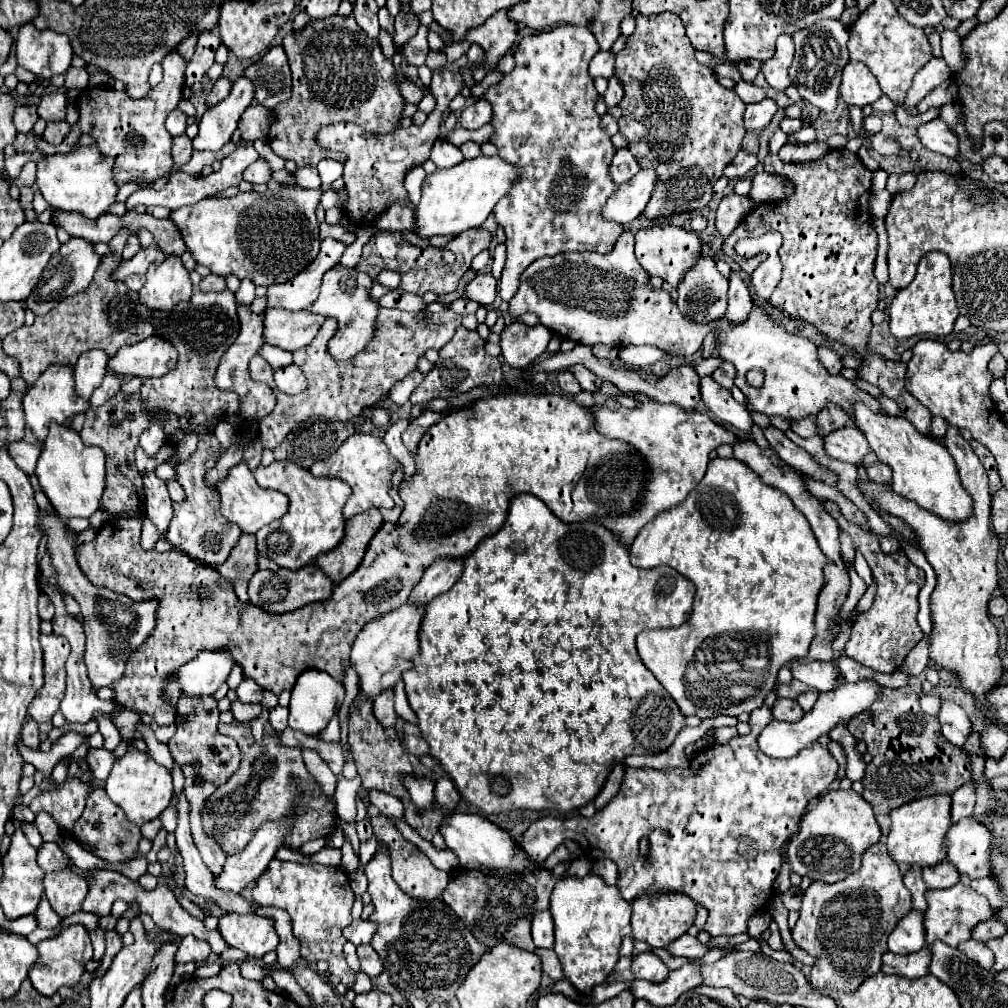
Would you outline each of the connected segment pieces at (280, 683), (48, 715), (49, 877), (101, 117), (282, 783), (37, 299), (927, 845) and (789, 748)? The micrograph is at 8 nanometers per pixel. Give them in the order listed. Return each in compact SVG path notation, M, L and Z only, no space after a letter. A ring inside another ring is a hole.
M500 393L476 399L470 405L454 409L442 421L432 425L428 433L424 433L414 458L418 473L402 481L400 485L400 499L404 501L404 511L398 523L384 521L384 525L376 531L376 537L372 537L372 541L368 543L368 549L358 569L334 587L330 599L322 603L310 603L298 611L290 611L284 615L268 613L252 605L250 601L242 603L236 597L232 583L220 581L220 577L216 577L216 569L200 565L180 551L144 551L140 545L140 519L110 517L98 529L92 543L76 547L76 561L82 573L96 587L124 593L136 601L158 601L156 631L148 635L148 641L140 645L140 649L130 653L124 677L112 683L114 701L126 709L148 713L158 725L174 723L176 709L162 701L162 689L168 683L168 675L180 665L188 663L188 659L196 657L196 653L216 649L228 649L234 663L242 667L244 677L254 679L262 689L268 689L274 695L280 695L284 689L292 689L296 677L306 669L326 671L342 683L344 673L350 667L350 651L346 651L346 645L354 641L360 627L376 615L382 615L388 609L406 603L412 587L418 585L420 577L434 563L436 557L466 557L480 543L480 539L496 533L506 519L508 503L516 493L532 493L542 499L548 509L564 523L578 523L592 517L614 517L632 511L640 499L642 481L646 475L644 463L640 461L642 457L624 441L602 437L594 429L594 419L588 409L562 395L546 393ZM448 501L456 501L458 511L450 509ZM404 529L410 529L408 535L400 535Z
M42 635L40 645L44 649L44 687L38 691L28 707L28 713L36 723L52 721L52 715L60 709L66 689L66 657L70 653L68 641L60 635Z
M62 869L60 873L46 873L44 889L52 909L58 915L68 917L80 909L80 903L88 893L88 883L70 869Z
M174 51L162 61L164 79L144 99L130 99L124 91L114 91L112 87L92 87L84 89L78 95L78 111L80 119L64 139L68 145L76 145L82 133L94 137L102 157L114 159L114 177L116 185L138 183L142 187L152 187L154 181L166 177L172 167L172 135L166 131L166 117L172 109L176 109L182 99L184 89L184 71L186 61Z
M238 721L232 725L220 723L218 731L234 737L242 755L236 775L232 775L226 785L216 789L202 813L204 831L224 849L224 853L238 853L252 839L260 823L278 821L290 813L296 813L296 817L292 821L292 831L284 839L286 847L297 850L309 840L330 836L337 827L334 798L324 799L320 785L304 765L300 747L284 747L274 735L268 735L268 745L256 743L248 723Z
M70 237L70 241L64 243L60 247L60 251L52 255L48 269L44 269L44 273L40 275L40 281L36 283L36 289L32 289L32 293L24 299L24 305L34 315L48 313L48 309L52 309L52 305L58 305L64 297L70 297L70 295L86 289L92 283L98 263L100 263L100 255L94 253L92 243L78 239L78 237Z
M936 795L906 803L890 813L892 829L886 839L888 855L898 865L918 865L918 867L932 867L946 859L944 849L944 835L950 829L950 795Z
M858 681L858 683L838 685L830 693L820 693L820 699L814 705L814 709L810 713L806 713L800 721L796 721L796 723L786 723L786 721L776 721L776 719L770 721L758 737L758 747L768 757L776 757L776 759L792 757L792 755L800 753L800 749L806 749L808 745L816 743L822 735L826 735L840 721L850 721L852 715L866 711L872 705L872 701L878 697L880 689L882 689L882 685L876 681Z

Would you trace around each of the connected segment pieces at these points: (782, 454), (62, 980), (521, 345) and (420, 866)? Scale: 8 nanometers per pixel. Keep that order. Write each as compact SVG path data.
M770 425L770 427L764 427L762 431L764 431L764 437L768 439L770 447L778 453L778 457L782 461L786 461L788 465L792 465L792 467L796 467L796 469L812 475L814 479L824 481L826 485L836 485L838 477L828 467L818 465L804 449L800 449L798 445L794 445L780 429L776 429L776 427Z
M70 925L66 931L58 933L52 939L44 939L36 945L38 949L38 963L30 969L28 977L34 985L34 989L46 997L54 995L62 985L70 987L74 983L78 983L78 979L84 973L84 965L92 959L92 945L90 945L90 937L88 931L84 929L84 925Z
M512 323L500 333L502 355L508 365L526 373L528 367L532 367L534 361L546 351L550 337L552 331L542 325L528 327L522 323Z
M378 815L378 817L372 817L370 823L374 827L374 837L380 843L386 843L386 847L388 847L388 855L390 855L390 861L392 861L392 877L400 885L400 889L414 899L426 899L426 901L440 899L448 881L450 881L450 873L436 869L430 863L430 859L416 845L412 845L410 841L406 841L402 837L402 833L396 829L396 825L388 817Z

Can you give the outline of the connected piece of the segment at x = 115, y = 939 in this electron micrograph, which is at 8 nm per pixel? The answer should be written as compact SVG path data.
M108 931L108 933L106 933L106 953L104 953L102 961L100 961L100 967L94 971L94 979L96 979L96 977L102 977L102 975L110 969L110 963L112 963L114 955L116 955L120 949L122 949L120 935L118 935L116 931Z

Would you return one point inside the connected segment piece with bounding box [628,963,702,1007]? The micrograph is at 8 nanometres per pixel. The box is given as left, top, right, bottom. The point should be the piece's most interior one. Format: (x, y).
(660, 994)

